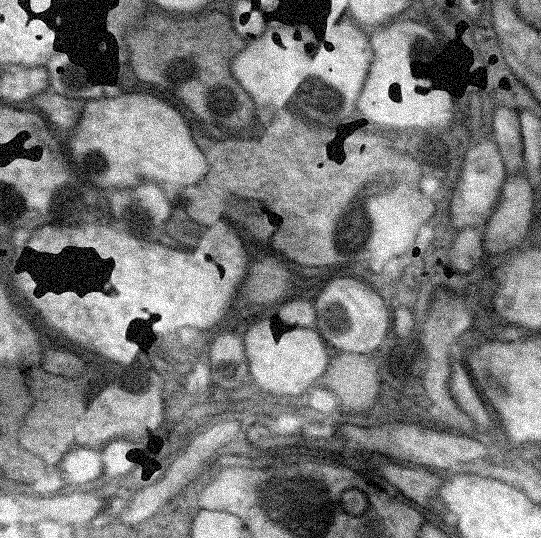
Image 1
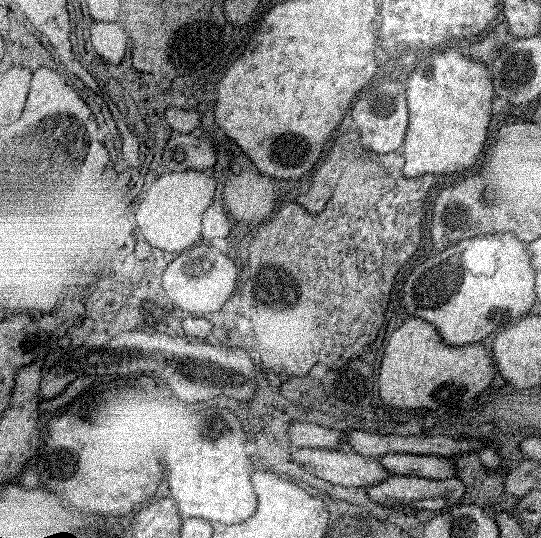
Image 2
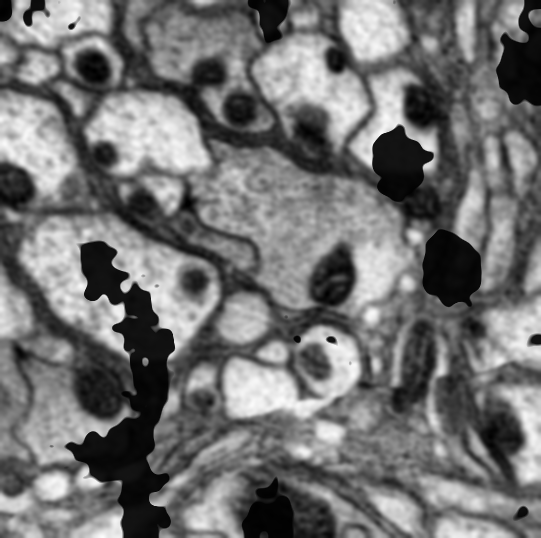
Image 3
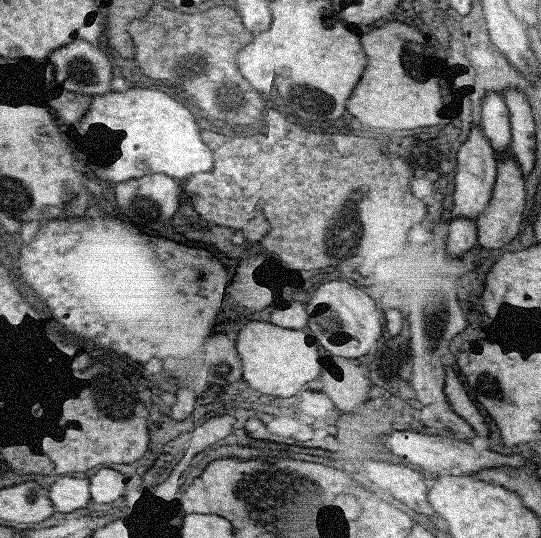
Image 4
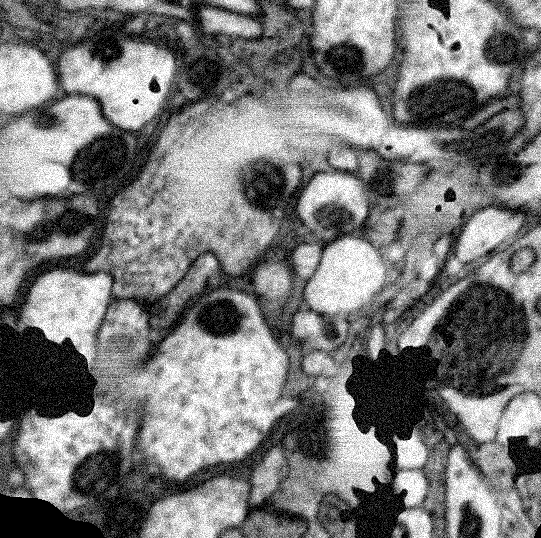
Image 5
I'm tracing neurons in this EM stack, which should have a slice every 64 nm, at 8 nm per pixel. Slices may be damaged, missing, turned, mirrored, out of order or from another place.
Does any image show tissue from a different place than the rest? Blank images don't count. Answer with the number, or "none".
none

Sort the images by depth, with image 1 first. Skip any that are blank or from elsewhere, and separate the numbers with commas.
1, 4, 3, 2, 5

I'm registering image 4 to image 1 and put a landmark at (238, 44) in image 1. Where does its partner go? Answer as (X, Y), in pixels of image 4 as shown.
(247, 40)

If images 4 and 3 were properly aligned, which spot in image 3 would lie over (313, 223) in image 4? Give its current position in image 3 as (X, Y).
(305, 264)

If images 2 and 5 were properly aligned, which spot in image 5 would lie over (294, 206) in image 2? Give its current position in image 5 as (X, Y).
(229, 262)

